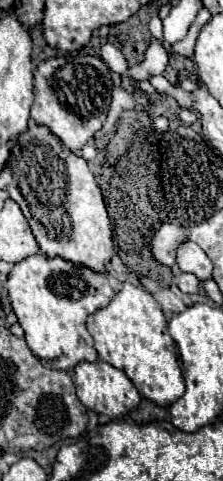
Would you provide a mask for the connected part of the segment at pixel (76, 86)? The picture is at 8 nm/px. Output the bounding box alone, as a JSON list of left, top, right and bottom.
[31,54,111,152]

